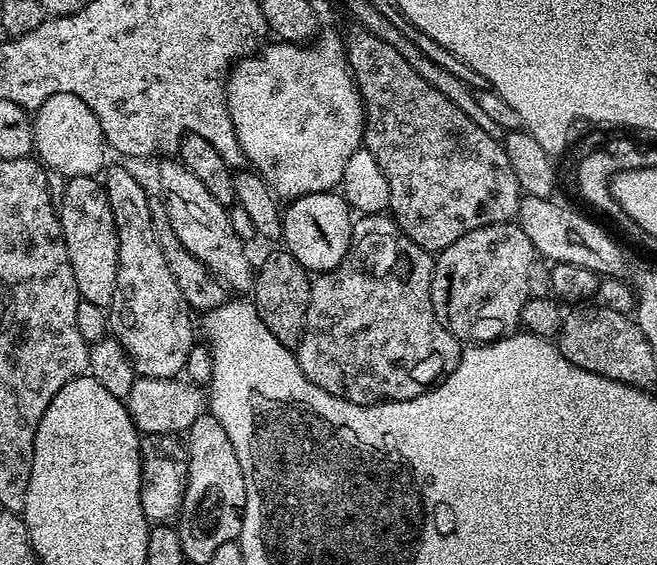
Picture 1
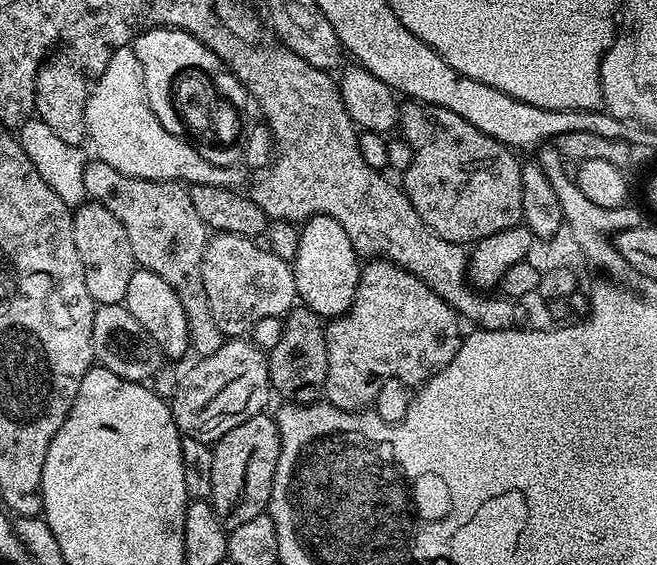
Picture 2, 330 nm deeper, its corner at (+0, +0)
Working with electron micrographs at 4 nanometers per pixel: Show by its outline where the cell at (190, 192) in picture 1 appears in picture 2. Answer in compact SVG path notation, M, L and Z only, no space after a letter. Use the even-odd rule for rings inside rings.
M215 233L209 239L202 258L202 286L210 298L214 322L226 338L240 338L251 333L262 318L283 317L297 303L296 283L291 263L278 258L267 246L260 248L255 239L230 234Z

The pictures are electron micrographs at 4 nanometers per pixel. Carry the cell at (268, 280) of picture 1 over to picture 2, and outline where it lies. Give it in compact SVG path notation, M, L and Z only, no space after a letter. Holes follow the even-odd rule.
M303 306L293 307L283 317L281 338L278 344L267 353L268 380L272 383L272 392L284 397L293 404L309 405L321 399L326 382L326 338L325 321L315 312Z

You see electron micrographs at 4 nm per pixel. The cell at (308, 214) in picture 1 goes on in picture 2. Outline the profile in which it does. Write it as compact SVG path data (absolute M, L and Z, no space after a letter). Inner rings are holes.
M312 216L303 221L298 238L298 254L291 260L296 295L303 307L321 318L335 318L348 311L360 281L362 260L350 242L350 234L334 218Z

